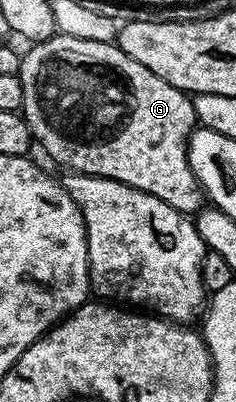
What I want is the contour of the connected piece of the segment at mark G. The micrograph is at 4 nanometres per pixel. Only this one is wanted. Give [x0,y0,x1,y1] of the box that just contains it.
[19,32,205,216]

